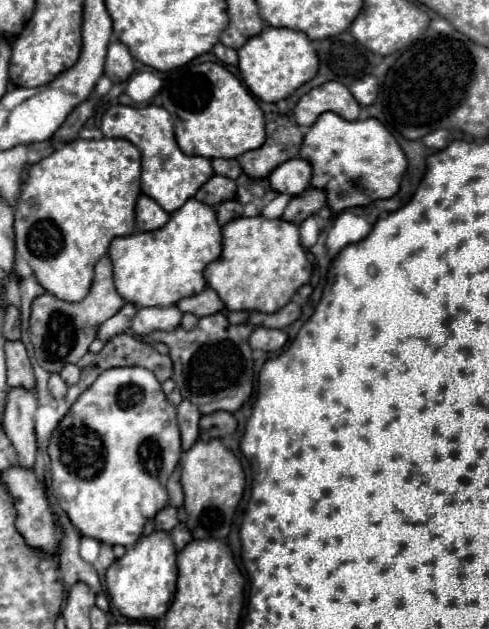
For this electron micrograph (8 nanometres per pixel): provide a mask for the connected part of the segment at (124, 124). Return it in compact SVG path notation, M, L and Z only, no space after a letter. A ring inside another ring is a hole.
M111 106L101 120L101 132L107 138L125 138L133 142L143 158L141 158L141 190L151 196L163 210L173 212L173 208L181 208L189 196L195 196L197 188L213 176L211 162L203 156L187 156L175 142L173 120L171 114L163 106Z

